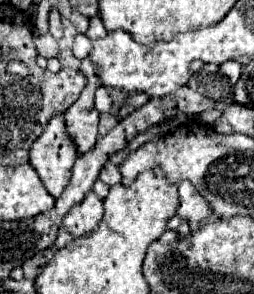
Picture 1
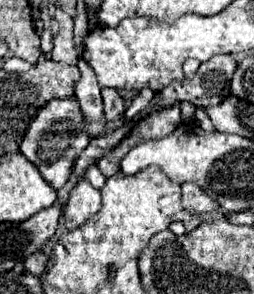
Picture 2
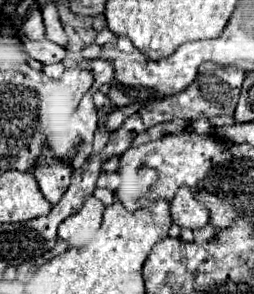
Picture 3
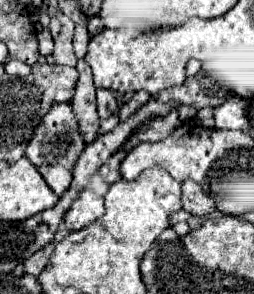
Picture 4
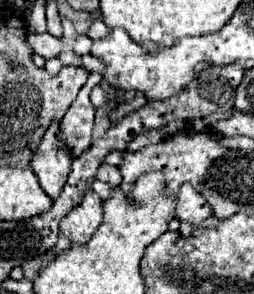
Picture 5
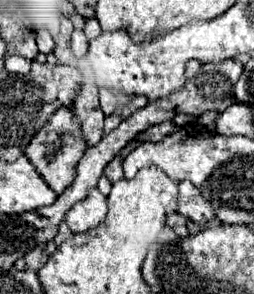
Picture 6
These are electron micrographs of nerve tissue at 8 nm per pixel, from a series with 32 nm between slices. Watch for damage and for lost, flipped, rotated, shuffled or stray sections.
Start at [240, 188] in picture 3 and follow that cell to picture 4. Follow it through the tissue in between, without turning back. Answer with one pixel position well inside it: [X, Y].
[241, 175]

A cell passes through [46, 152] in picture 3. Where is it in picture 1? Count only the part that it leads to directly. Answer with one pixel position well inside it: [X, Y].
[53, 153]

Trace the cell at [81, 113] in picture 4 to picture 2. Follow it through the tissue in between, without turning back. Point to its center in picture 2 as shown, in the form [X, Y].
[89, 92]

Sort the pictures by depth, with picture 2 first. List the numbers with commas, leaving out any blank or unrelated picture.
2, 4, 6, 1, 5, 3

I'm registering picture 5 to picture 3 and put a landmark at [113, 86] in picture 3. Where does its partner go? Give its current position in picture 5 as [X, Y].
[108, 82]

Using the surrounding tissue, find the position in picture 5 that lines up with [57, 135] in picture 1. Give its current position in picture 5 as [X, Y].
[56, 135]

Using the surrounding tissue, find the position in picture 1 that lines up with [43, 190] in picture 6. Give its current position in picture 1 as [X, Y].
[44, 194]

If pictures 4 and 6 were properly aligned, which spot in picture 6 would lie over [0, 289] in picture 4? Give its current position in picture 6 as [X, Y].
[2, 280]

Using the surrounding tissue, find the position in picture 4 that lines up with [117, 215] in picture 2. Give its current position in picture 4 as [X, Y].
[119, 217]

